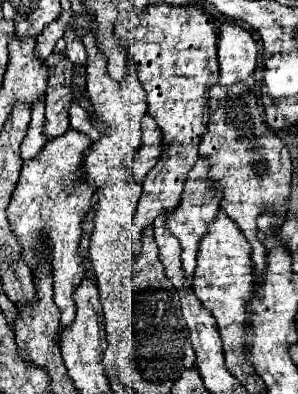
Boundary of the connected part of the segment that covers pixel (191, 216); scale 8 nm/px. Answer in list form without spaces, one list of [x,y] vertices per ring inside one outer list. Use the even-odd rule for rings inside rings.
[[[198,159],[184,183],[180,207],[166,219],[166,231],[170,231],[182,245],[182,269],[196,269],[198,245],[208,235],[208,227],[216,221],[220,211],[220,199],[216,199],[216,195],[208,195],[204,179],[208,179],[208,163],[204,163],[204,159]]]

